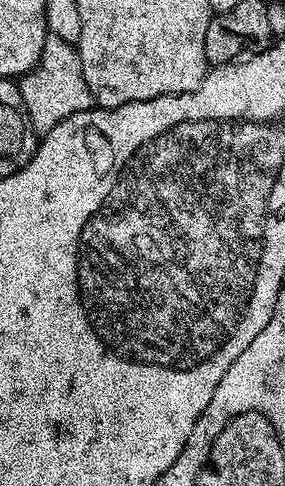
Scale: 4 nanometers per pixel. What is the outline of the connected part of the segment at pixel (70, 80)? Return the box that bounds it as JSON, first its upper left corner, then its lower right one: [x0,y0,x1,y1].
[18,35,94,135]

